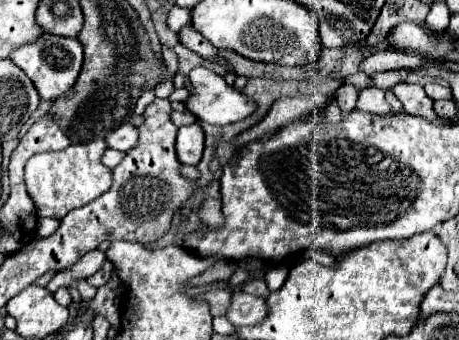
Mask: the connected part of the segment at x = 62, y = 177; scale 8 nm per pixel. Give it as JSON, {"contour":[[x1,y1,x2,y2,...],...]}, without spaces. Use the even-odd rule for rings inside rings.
{"contour":[[105,139,91,143,69,145,57,153,37,153,25,165,25,185,27,193,33,197,39,217,63,219,65,213,83,207,103,195,111,187,111,169,101,163,101,157,107,149]]}

